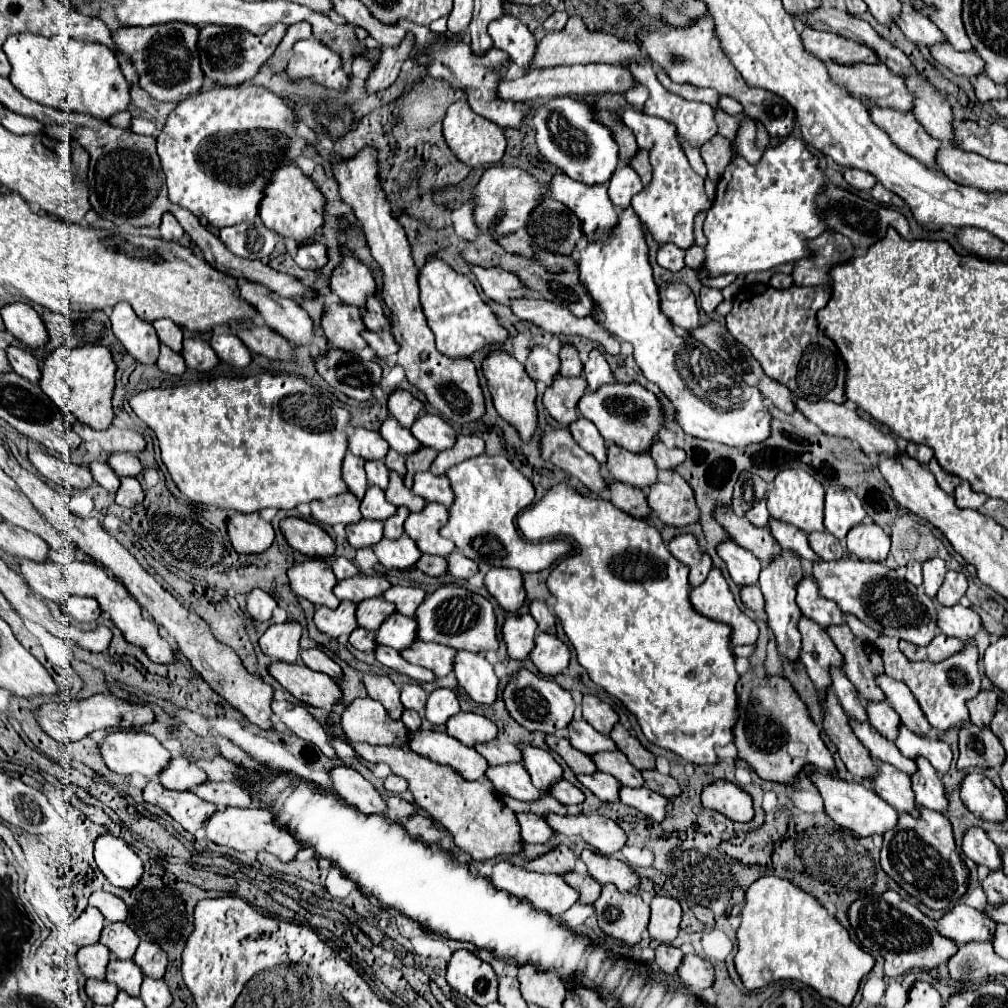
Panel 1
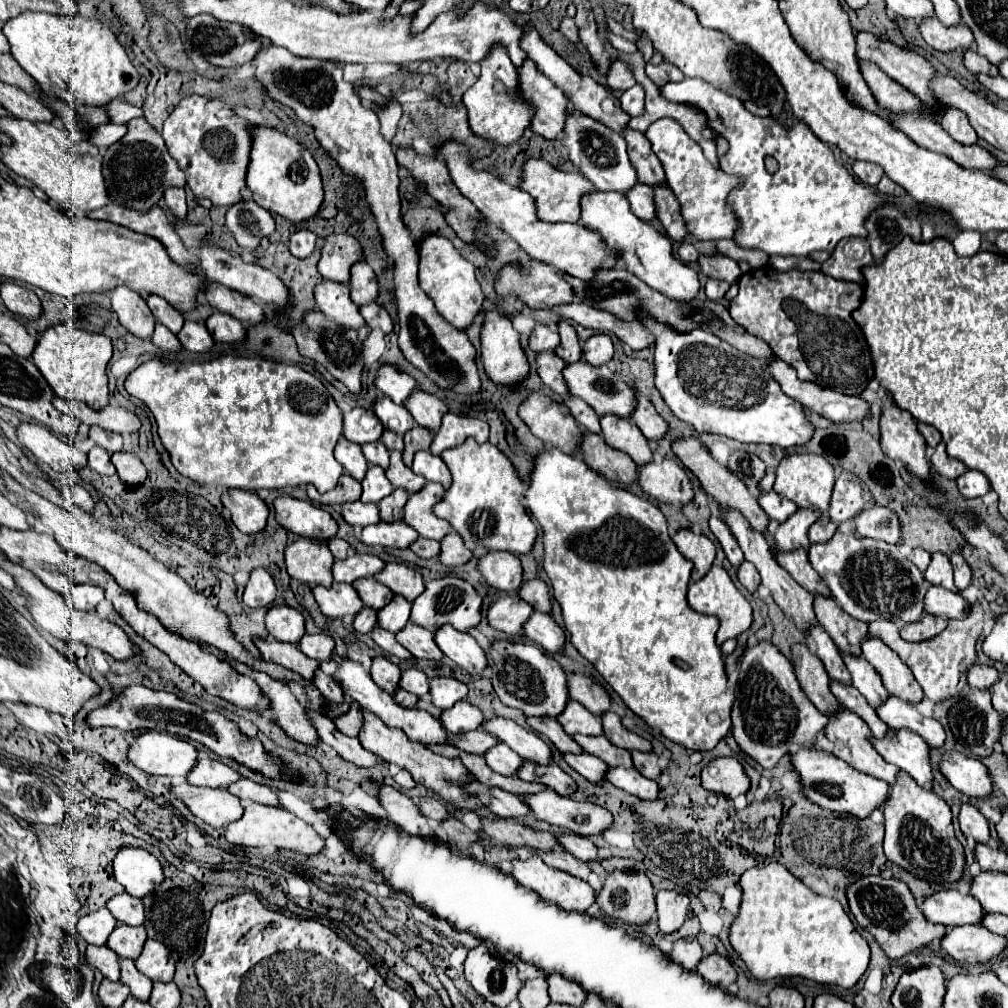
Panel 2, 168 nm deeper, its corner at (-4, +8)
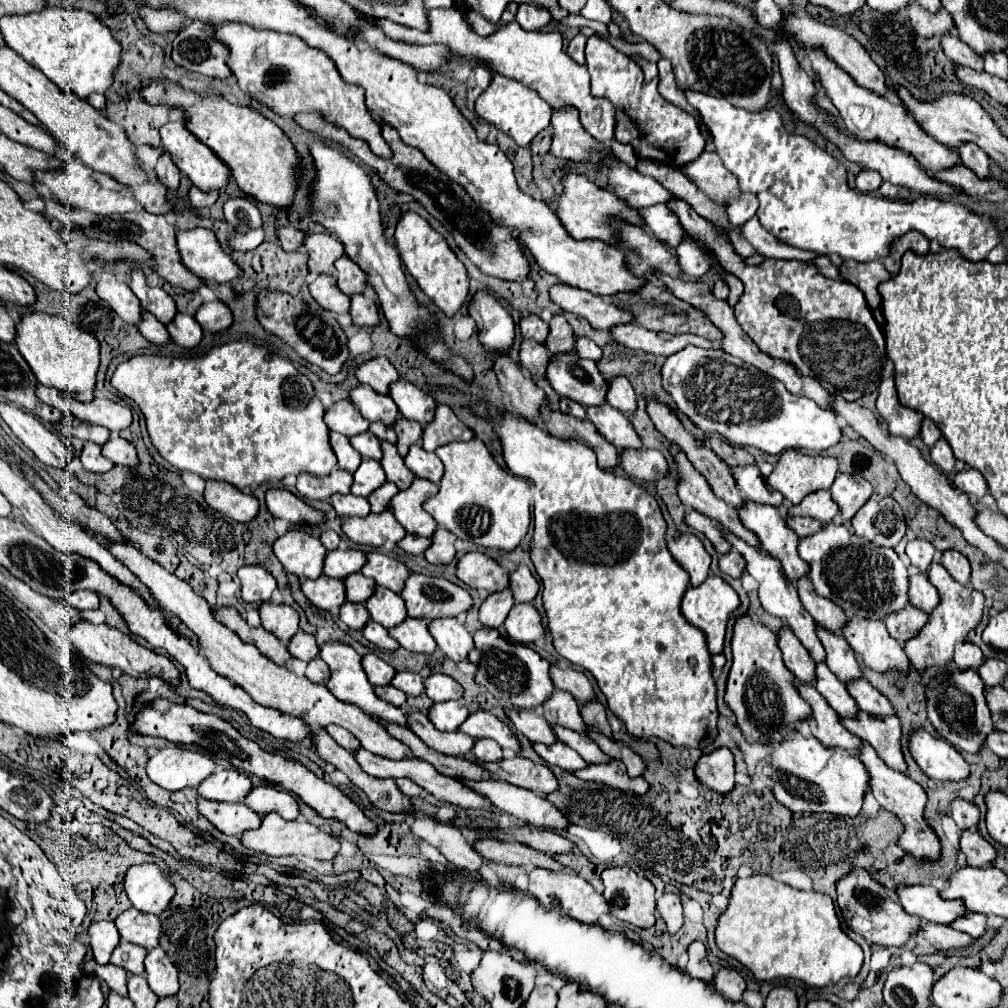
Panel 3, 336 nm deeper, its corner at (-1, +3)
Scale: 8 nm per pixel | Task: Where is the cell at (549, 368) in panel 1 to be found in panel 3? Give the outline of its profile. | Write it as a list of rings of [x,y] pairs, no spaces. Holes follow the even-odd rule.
[[[538,316],[522,318],[522,320],[520,320],[520,330],[522,330],[524,340],[536,340],[536,342],[540,342],[540,344],[544,344],[546,338],[548,338],[548,334],[550,334],[548,324],[544,324]]]

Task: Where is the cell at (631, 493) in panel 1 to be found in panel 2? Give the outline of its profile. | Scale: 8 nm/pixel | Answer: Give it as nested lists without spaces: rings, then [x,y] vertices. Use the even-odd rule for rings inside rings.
[[[585,431],[583,441],[579,443],[579,455],[591,469],[599,471],[611,481],[631,483],[637,477],[637,465],[627,455],[623,455],[623,451],[607,447],[601,435],[591,435]]]

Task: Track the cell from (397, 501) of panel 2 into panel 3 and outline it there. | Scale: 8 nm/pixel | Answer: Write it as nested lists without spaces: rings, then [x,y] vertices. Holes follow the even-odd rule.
[[[386,482],[384,488],[378,488],[378,492],[372,492],[372,496],[368,496],[368,502],[372,506],[372,512],[374,514],[384,512],[390,506],[390,502],[392,502],[392,498],[396,494],[398,494],[398,488],[392,482]]]

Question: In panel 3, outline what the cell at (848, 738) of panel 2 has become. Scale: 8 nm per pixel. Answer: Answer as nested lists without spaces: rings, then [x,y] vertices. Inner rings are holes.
[[[812,684],[798,686],[798,692],[812,706],[812,718],[808,720],[808,724],[814,738],[818,738],[826,748],[842,748],[852,754],[858,752],[862,742],[858,740],[858,736],[852,736],[844,728],[844,724],[840,722],[840,716],[832,712],[826,698]]]

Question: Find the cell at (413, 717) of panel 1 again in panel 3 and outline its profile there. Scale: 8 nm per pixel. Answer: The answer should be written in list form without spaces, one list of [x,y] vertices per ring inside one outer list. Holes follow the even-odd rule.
[[[388,686],[388,688],[374,688],[378,698],[382,698],[384,702],[390,702],[394,706],[404,706],[406,704],[406,694],[396,690],[394,686]]]

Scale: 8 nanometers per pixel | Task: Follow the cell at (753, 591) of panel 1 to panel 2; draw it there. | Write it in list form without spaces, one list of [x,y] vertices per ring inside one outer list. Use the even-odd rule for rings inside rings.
[[[743,561],[743,563],[739,565],[739,569],[737,569],[737,579],[741,581],[741,585],[743,585],[749,593],[755,593],[757,585],[761,583],[759,571],[757,571],[755,565],[749,563],[749,561]]]

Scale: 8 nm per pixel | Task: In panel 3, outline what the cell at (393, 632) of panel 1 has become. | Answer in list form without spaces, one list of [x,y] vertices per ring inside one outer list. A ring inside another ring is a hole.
[[[376,586],[376,592],[374,596],[368,600],[368,612],[370,612],[370,618],[378,624],[382,624],[384,628],[394,628],[396,624],[402,624],[408,614],[406,614],[406,604],[402,600],[402,596],[394,594],[392,590],[388,588],[382,588],[382,586]]]

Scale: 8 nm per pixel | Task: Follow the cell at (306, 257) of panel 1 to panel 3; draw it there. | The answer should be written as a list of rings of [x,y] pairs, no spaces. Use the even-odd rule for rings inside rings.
[[[282,228],[278,230],[278,238],[280,238],[280,244],[286,252],[296,252],[304,246],[304,232],[302,230],[296,230],[296,228]]]

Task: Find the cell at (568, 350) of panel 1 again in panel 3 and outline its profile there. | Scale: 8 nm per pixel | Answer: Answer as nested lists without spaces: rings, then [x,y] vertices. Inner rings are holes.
[[[556,314],[550,322],[550,336],[546,340],[546,348],[550,354],[566,354],[574,352],[574,336],[570,324],[564,320],[564,316]]]

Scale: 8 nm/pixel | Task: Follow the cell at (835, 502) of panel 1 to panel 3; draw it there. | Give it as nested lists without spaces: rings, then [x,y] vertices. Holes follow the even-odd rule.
[[[840,474],[832,488],[830,488],[832,500],[838,504],[840,516],[844,520],[852,520],[852,516],[866,504],[866,500],[872,494],[872,486],[854,474]]]

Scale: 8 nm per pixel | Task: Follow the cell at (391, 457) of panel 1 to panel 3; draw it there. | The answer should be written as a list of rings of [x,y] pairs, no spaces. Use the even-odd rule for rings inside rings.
[[[372,424],[370,426],[370,432],[378,438],[378,440],[386,440],[386,442],[390,442],[390,444],[396,444],[396,434],[394,434],[394,430],[392,428],[384,428],[384,424]]]

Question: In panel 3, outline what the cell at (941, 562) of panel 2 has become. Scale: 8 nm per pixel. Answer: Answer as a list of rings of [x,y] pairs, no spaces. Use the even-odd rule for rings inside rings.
[[[936,560],[930,564],[928,580],[938,588],[940,604],[930,614],[930,620],[922,628],[922,632],[918,632],[918,636],[914,636],[912,640],[908,640],[904,644],[904,652],[906,652],[912,668],[918,674],[924,674],[928,668],[944,668],[948,662],[952,662],[954,646],[958,642],[964,642],[968,638],[968,634],[980,624],[980,620],[982,620],[982,602],[984,602],[984,596],[980,592],[976,592],[976,596],[974,596],[974,592],[970,588],[958,584],[948,574],[948,570],[944,570],[942,564],[936,562]]]

